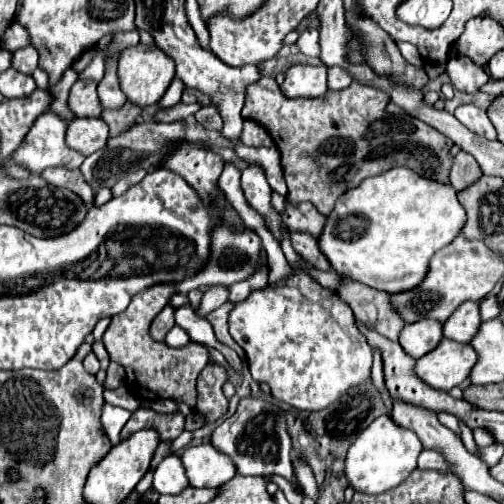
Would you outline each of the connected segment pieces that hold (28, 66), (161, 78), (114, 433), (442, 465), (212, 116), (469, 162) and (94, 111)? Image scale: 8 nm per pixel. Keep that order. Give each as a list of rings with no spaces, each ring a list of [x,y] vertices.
[[[30,45],[28,47],[22,47],[18,51],[14,51],[12,55],[12,67],[20,73],[28,73],[32,75],[32,71],[36,69],[36,49],[32,49]]]
[[[138,43],[134,47],[128,47],[120,55],[118,75],[120,75],[122,91],[126,93],[128,101],[132,101],[132,103],[136,103],[140,107],[148,107],[148,105],[154,105],[154,103],[158,103],[162,99],[162,95],[170,87],[172,79],[176,77],[176,65],[174,65],[172,57],[168,57],[156,45],[142,45],[142,43]]]
[[[104,403],[102,407],[102,417],[100,417],[100,423],[104,427],[104,433],[110,437],[110,443],[112,445],[118,445],[118,437],[120,437],[120,431],[124,427],[124,423],[128,421],[130,417],[130,411],[122,409],[122,407],[114,407],[114,405],[108,405]]]
[[[423,449],[418,457],[418,469],[434,469],[438,473],[452,473],[452,465],[448,465],[448,461],[444,461],[444,457],[440,457],[440,453],[436,453],[434,449]]]
[[[212,105],[202,107],[202,109],[196,113],[196,121],[198,121],[200,125],[204,125],[206,129],[216,129],[216,131],[220,131],[222,125],[224,125],[220,113],[218,113]]]
[[[460,151],[452,159],[452,169],[450,169],[450,185],[456,191],[466,189],[470,183],[474,183],[478,177],[482,177],[480,167],[476,165],[476,159],[470,153]]]
[[[78,79],[74,83],[74,87],[70,89],[70,97],[68,97],[68,107],[72,109],[74,115],[80,115],[80,117],[102,115],[102,105],[100,105],[96,87],[98,87],[96,81]]]

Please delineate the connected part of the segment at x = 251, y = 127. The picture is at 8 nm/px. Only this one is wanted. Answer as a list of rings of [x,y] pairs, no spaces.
[[[244,121],[242,141],[244,141],[246,145],[254,145],[254,147],[260,147],[260,145],[272,147],[272,145],[274,145],[274,141],[272,141],[272,137],[268,135],[268,131],[266,131],[264,127],[260,127],[258,123],[254,123],[254,121]]]

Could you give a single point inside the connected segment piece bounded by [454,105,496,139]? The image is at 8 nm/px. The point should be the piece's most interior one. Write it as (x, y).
(476, 120)

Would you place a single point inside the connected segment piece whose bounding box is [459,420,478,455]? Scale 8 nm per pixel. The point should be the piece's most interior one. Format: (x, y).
(466, 434)

